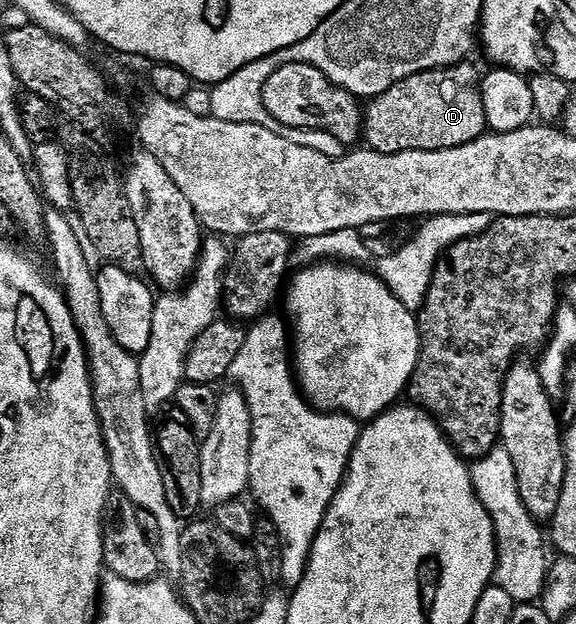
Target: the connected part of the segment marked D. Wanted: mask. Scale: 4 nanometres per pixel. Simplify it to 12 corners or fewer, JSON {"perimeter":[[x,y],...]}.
{"perimeter":[[464,61],[366,104],[366,146],[392,155],[488,134],[481,71]]}

